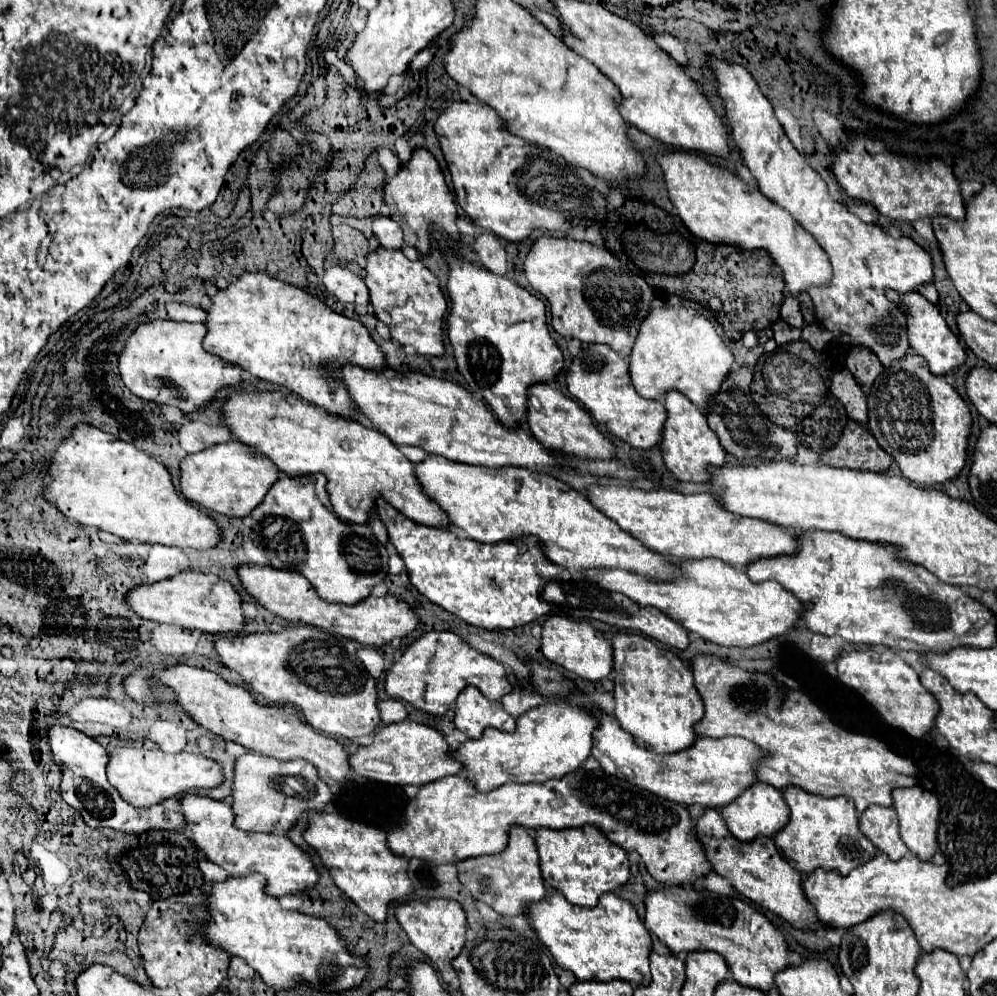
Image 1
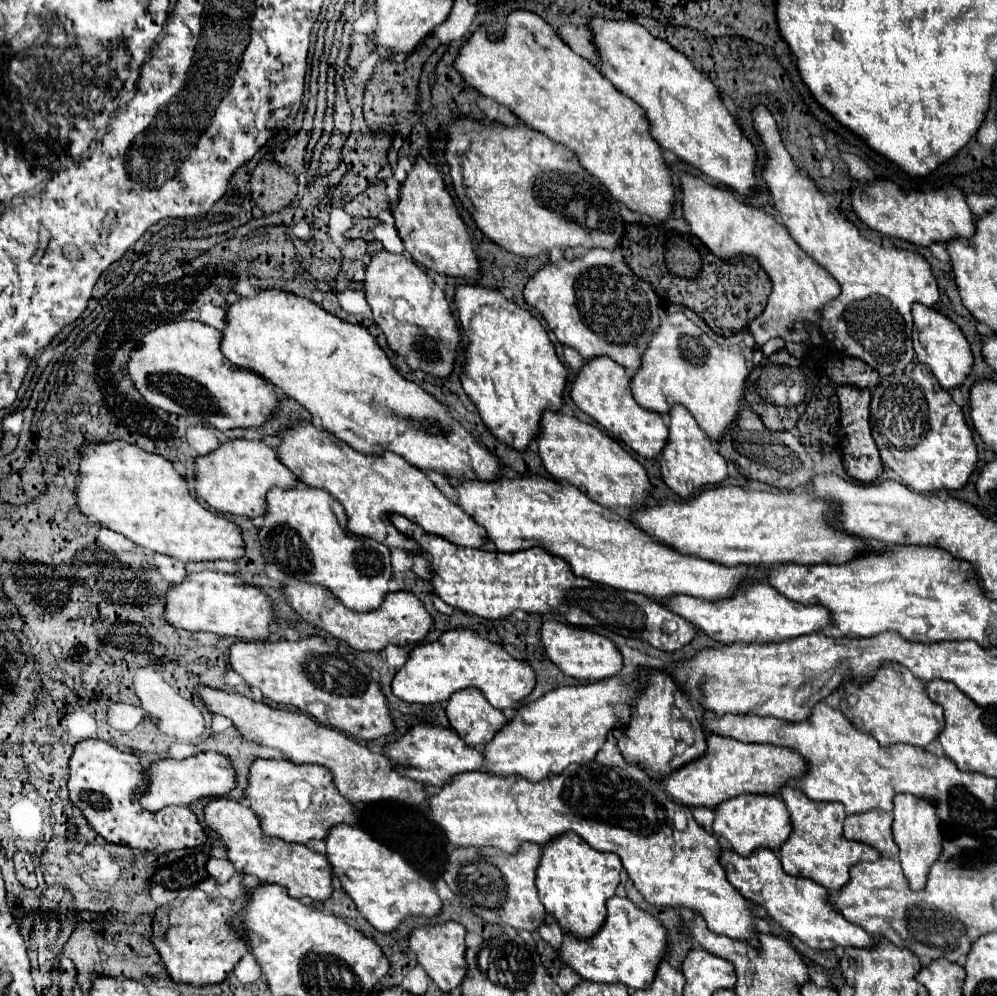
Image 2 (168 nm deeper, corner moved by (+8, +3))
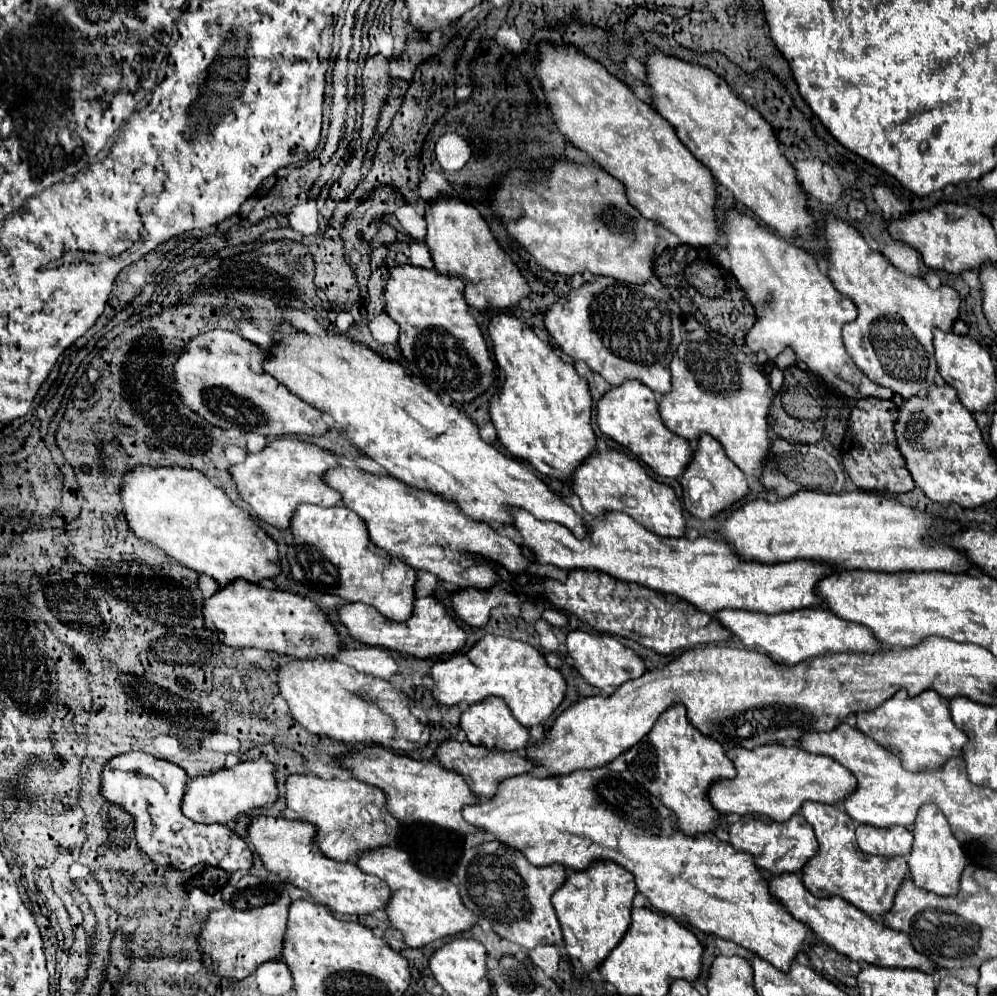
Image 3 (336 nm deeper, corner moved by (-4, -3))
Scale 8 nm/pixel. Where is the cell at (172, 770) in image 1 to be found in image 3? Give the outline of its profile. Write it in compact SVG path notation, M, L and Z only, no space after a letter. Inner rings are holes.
M246 760L232 768L222 768L208 772L206 776L196 776L188 780L186 792L182 798L182 814L190 820L204 824L230 824L238 814L252 812L254 808L270 806L278 798L274 766L266 760Z

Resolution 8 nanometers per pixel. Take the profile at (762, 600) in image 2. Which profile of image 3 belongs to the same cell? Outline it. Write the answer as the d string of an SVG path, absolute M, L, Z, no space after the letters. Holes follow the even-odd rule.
M812 606L792 612L780 612L780 614L762 614L762 612L740 612L740 610L720 610L716 612L718 622L732 632L734 638L740 640L744 648L768 654L774 662L780 662L784 666L792 666L796 662L802 662L804 658L814 658L826 652L870 652L880 650L882 646L872 638L870 630L862 624L848 622L838 618L826 608Z

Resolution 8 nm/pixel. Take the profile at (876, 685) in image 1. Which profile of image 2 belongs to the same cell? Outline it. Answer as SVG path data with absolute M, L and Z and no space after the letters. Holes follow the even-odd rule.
M892 662L876 672L876 678L864 686L858 684L842 684L840 686L840 710L860 732L868 732L874 736L882 748L890 748L894 744L912 744L912 746L928 746L938 734L944 730L944 714L940 704L932 702L926 694L926 682L916 680L908 668Z

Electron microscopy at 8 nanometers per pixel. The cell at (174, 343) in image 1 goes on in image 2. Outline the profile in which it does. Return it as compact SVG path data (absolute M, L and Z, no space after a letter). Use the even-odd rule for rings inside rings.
M178 320L148 332L130 358L130 378L136 390L152 406L174 414L192 414L222 432L262 426L276 412L280 394L256 372L234 366L220 352L220 340L220 330L196 320Z

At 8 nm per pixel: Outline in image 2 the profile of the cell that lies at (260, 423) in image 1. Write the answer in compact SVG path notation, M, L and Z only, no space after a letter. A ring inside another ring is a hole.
M298 420L294 428L284 432L280 438L282 444L276 448L280 462L288 466L300 482L330 492L344 506L348 514L348 530L352 534L380 540L382 544L388 544L388 548L422 554L420 546L412 538L400 534L396 526L392 526L390 516L402 514L420 524L426 532L438 534L458 546L486 546L488 538L484 528L480 528L458 504L450 502L424 472L408 464L402 456L394 456L392 452L384 452L382 456L360 454L334 434L318 430L304 420Z

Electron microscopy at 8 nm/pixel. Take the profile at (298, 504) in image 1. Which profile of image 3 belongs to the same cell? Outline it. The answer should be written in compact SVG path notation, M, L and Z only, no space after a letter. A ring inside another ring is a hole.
M300 504L290 522L292 542L286 556L294 580L316 588L318 592L336 594L348 602L374 606L388 620L408 620L414 606L416 572L406 562L378 550L364 526L364 520L346 506L320 508Z

